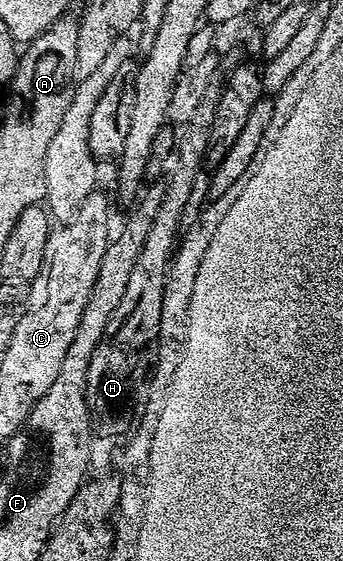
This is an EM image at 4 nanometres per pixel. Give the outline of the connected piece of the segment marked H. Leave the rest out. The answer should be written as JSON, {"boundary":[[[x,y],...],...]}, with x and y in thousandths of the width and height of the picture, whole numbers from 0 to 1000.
{"boundary":[[[647,134],[615,135],[598,159],[598,175],[586,175],[574,196],[545,217],[510,228],[504,282],[475,291],[469,367],[458,367],[446,403],[434,403],[434,419],[423,422],[423,439],[411,439],[411,453],[399,453],[399,469],[364,508],[364,526],[341,544],[341,553],[329,553],[329,567],[318,567],[306,581],[306,595],[294,595],[283,624],[271,624],[271,638],[259,638],[248,709],[265,733],[268,836],[312,838],[327,832],[341,807],[391,770],[429,718],[434,672],[464,617],[469,531],[481,524],[487,485],[499,480],[499,460],[510,455],[516,426],[528,417],[539,360],[574,333],[577,321],[569,319],[580,314],[592,285],[598,292],[609,225],[621,225],[621,203],[633,203],[650,144]]]}

